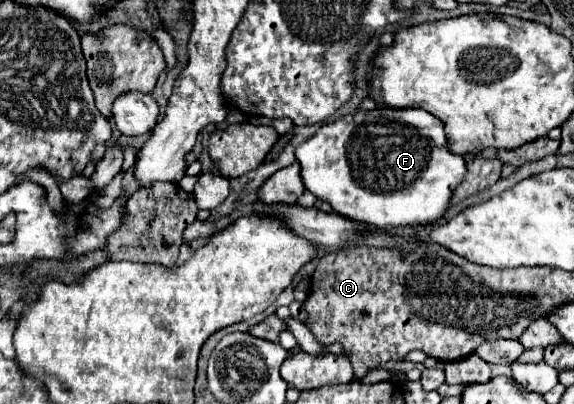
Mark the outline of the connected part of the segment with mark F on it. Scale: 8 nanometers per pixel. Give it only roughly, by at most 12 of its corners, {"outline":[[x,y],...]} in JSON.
{"outline":[[376,108],[296,146],[348,220],[440,220],[464,156],[426,110]]}

